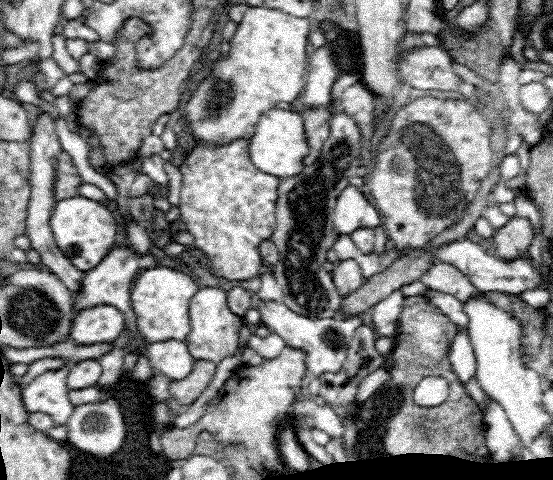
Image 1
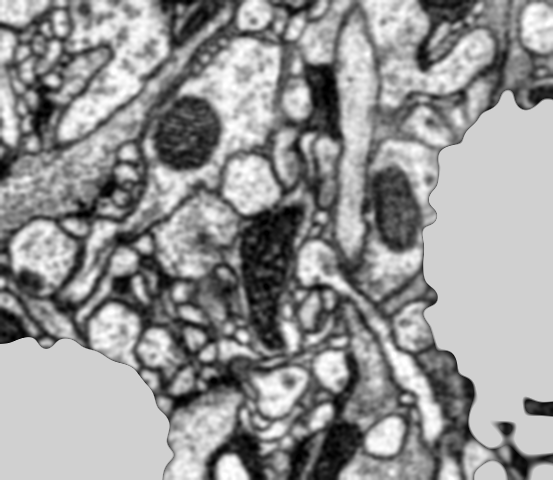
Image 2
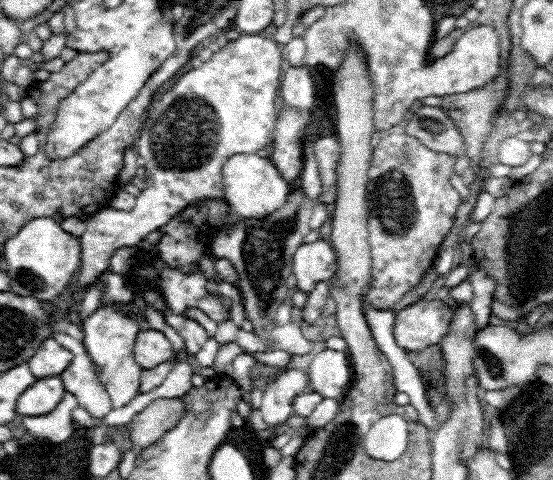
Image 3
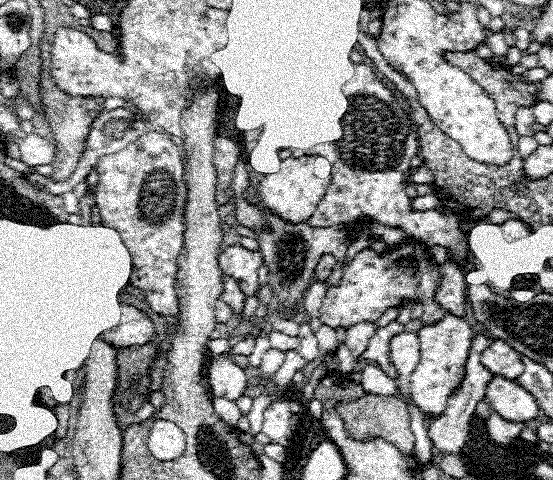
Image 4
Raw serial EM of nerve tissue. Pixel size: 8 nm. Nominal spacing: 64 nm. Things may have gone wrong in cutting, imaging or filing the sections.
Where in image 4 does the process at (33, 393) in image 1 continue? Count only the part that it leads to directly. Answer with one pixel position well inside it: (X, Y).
(536, 380)

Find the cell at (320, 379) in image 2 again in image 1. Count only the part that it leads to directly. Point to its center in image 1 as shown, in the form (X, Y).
(386, 313)

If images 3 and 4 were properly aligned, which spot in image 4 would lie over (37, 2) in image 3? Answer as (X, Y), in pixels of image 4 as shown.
(515, 2)

